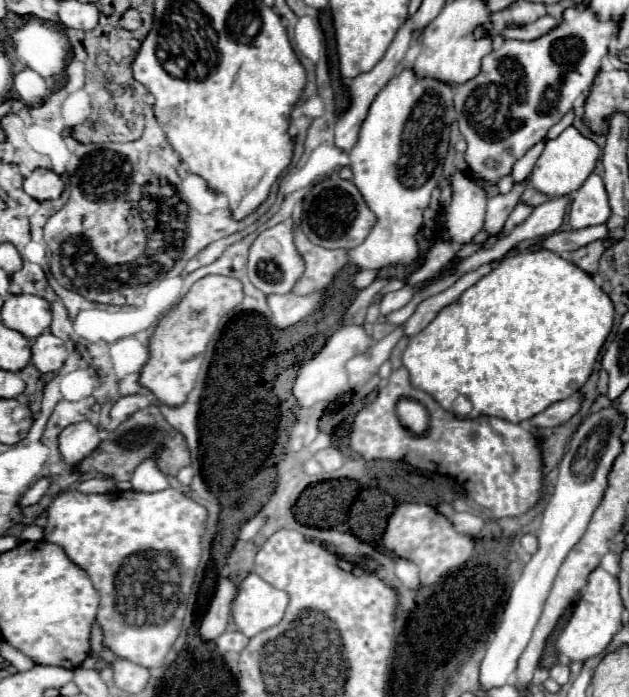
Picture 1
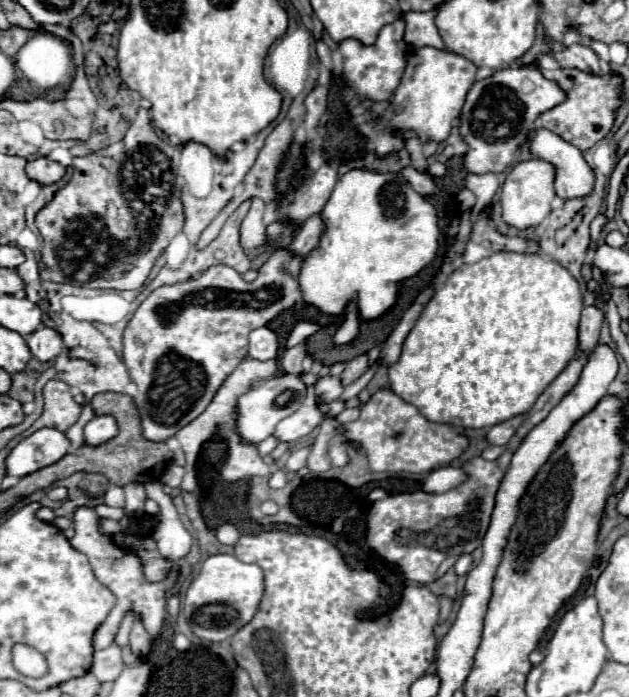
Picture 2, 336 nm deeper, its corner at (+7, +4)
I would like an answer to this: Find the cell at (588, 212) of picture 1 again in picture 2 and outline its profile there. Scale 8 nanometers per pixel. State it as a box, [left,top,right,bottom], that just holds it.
[529,129,593,199]

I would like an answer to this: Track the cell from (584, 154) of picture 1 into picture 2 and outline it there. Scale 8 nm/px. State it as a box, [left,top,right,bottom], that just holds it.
[501,159,555,229]

